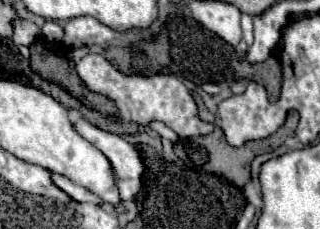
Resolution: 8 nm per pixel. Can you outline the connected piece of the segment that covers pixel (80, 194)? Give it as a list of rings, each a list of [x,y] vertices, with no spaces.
[[[53,173],[51,177],[53,177],[53,183],[55,183],[57,187],[65,189],[65,193],[69,193],[75,201],[93,201],[93,203],[97,203],[97,205],[103,203],[99,197],[93,197],[93,193],[89,193],[87,189],[81,189],[79,185],[73,185],[69,179],[65,179],[65,177],[57,177],[55,173]]]

